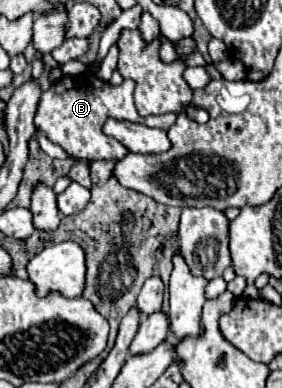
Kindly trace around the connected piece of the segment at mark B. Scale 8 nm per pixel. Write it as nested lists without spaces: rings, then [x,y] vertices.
[[[85,72],[73,78],[63,76],[61,82],[53,84],[47,92],[43,92],[37,114],[35,114],[35,126],[43,130],[53,144],[59,144],[75,160],[119,160],[121,156],[125,156],[127,148],[121,142],[105,136],[101,130],[103,122],[109,116],[117,120],[141,122],[141,124],[165,128],[165,130],[177,118],[173,114],[141,118],[133,104],[133,88],[135,88],[133,80],[123,80],[123,84],[113,88],[109,86],[109,82],[99,80],[93,72]]]

